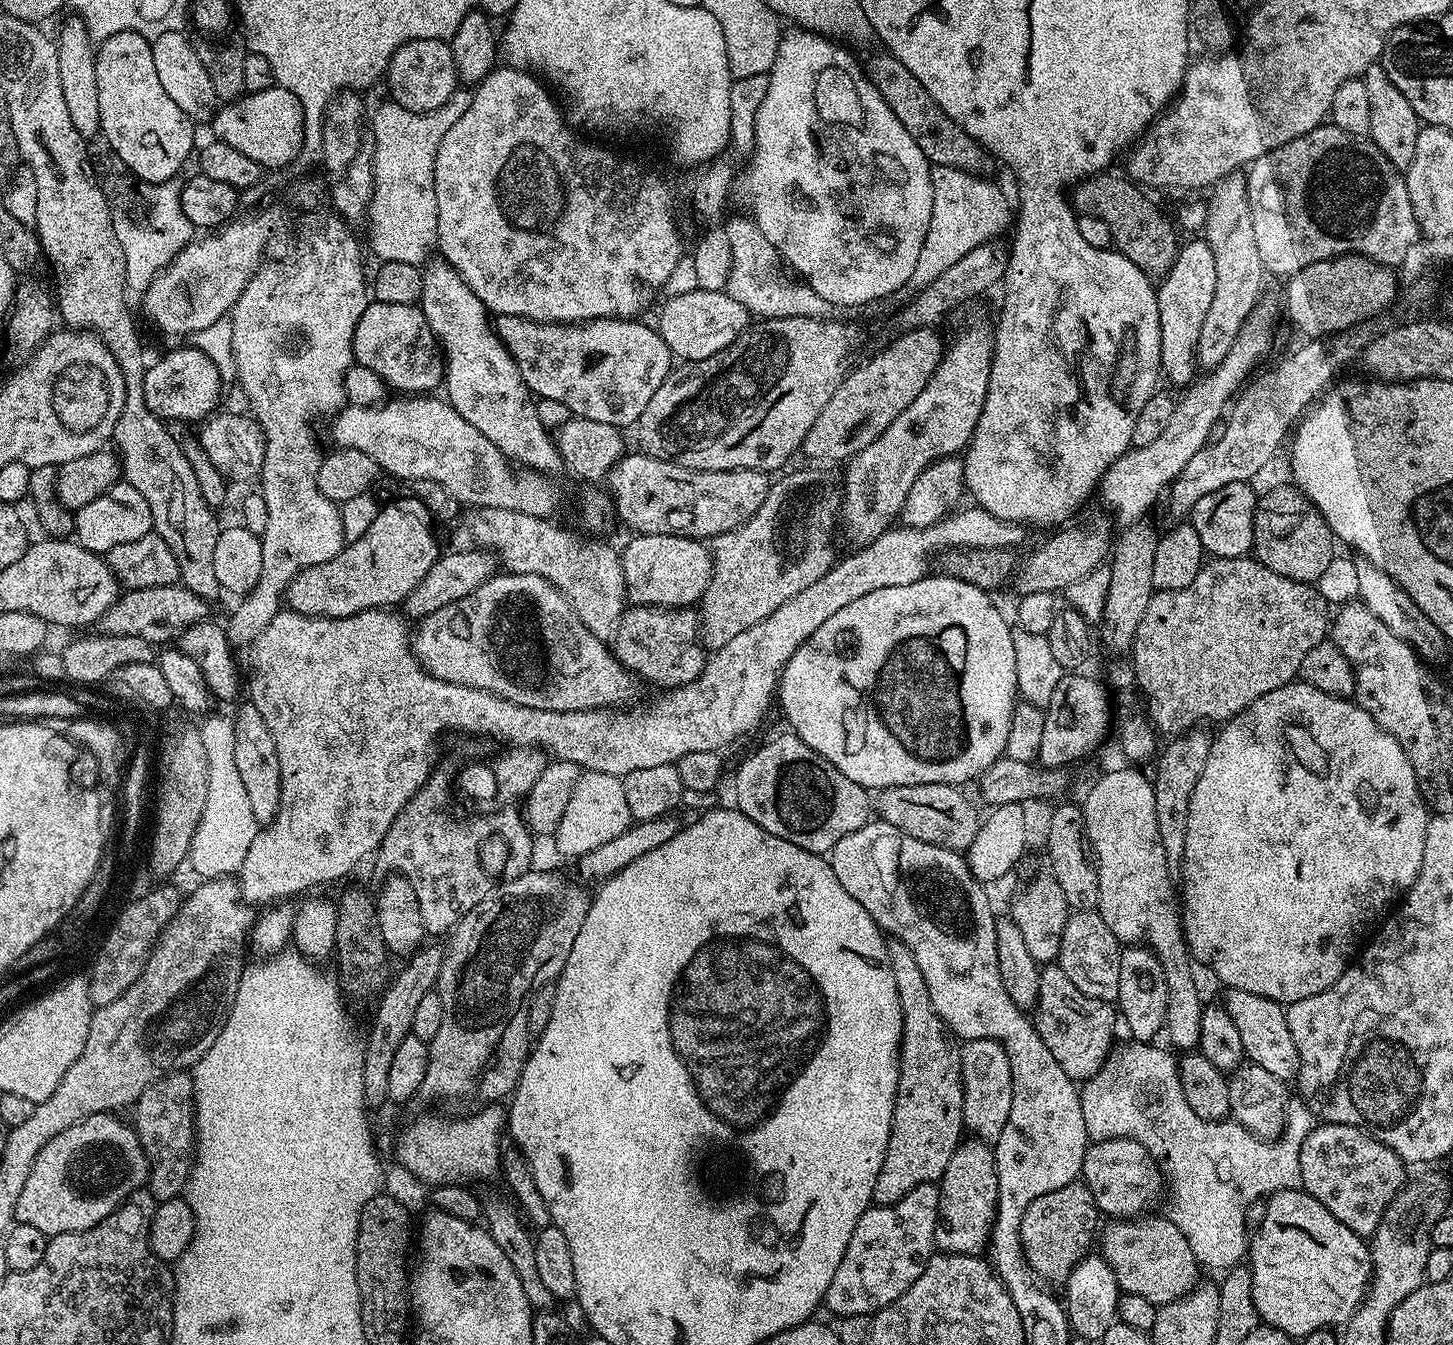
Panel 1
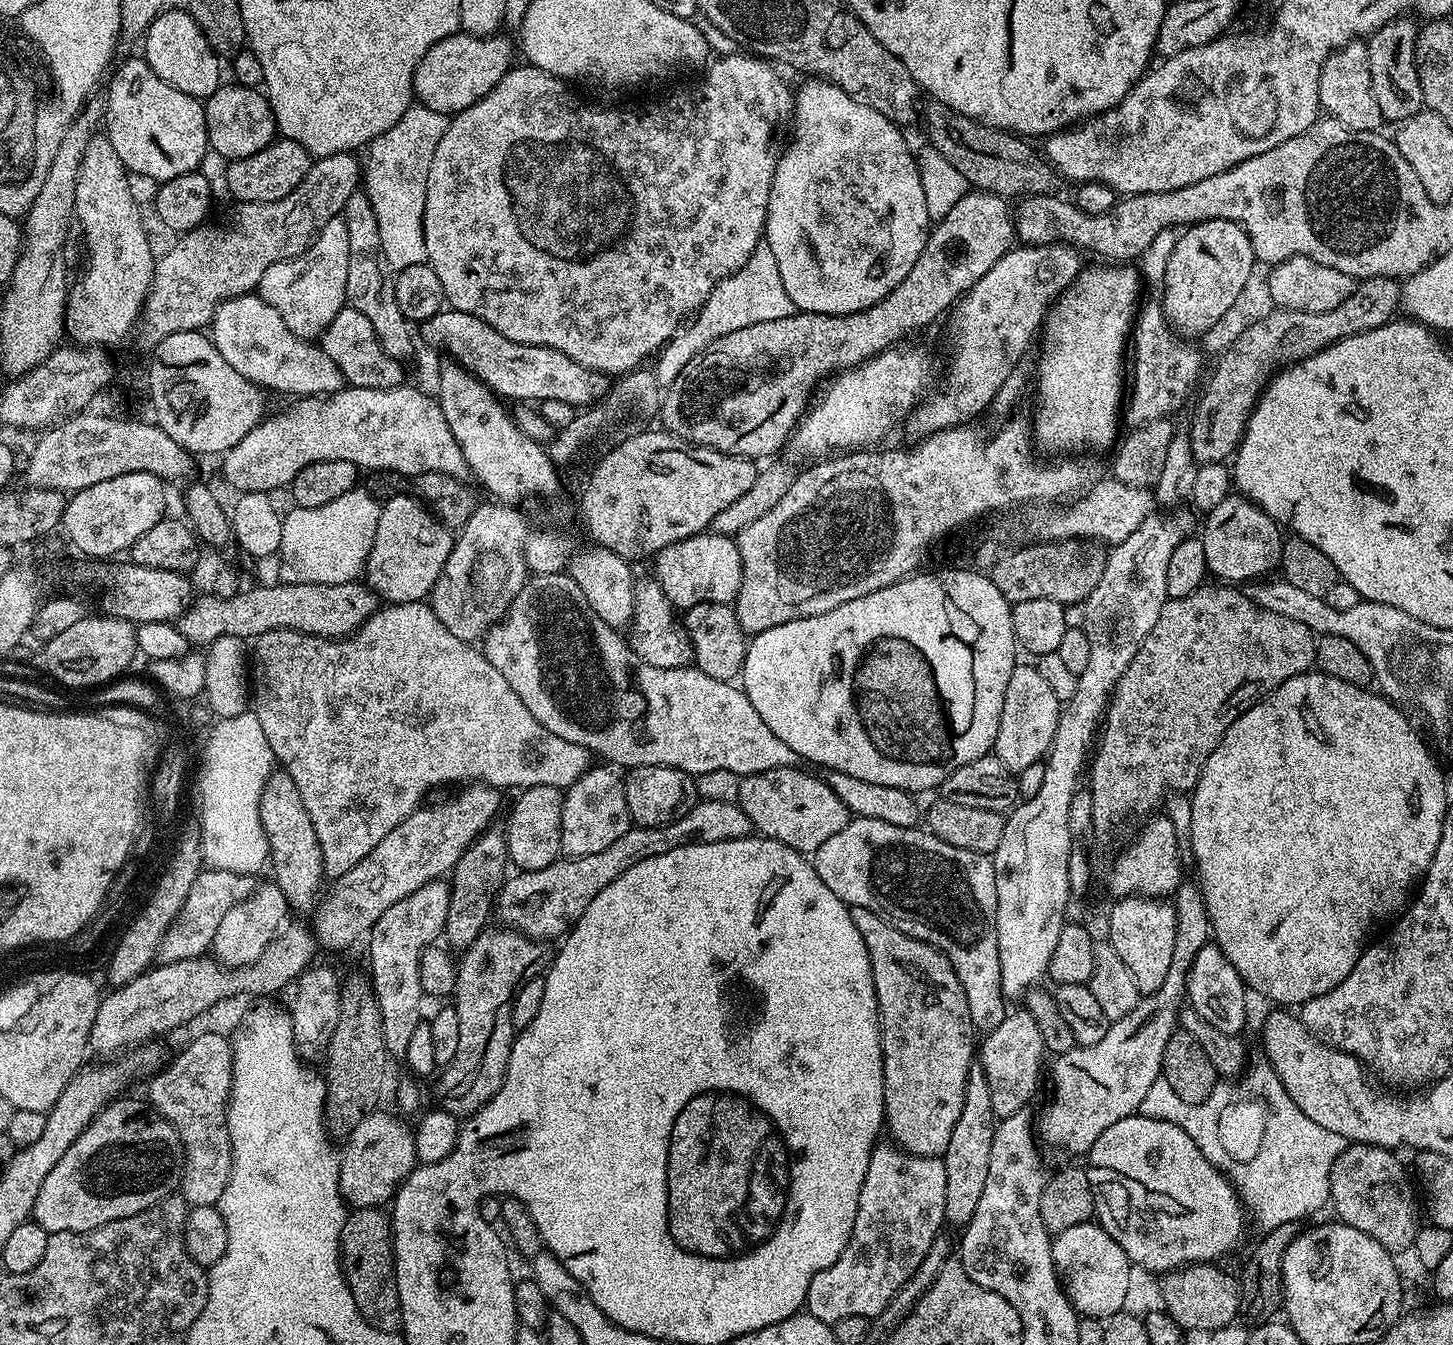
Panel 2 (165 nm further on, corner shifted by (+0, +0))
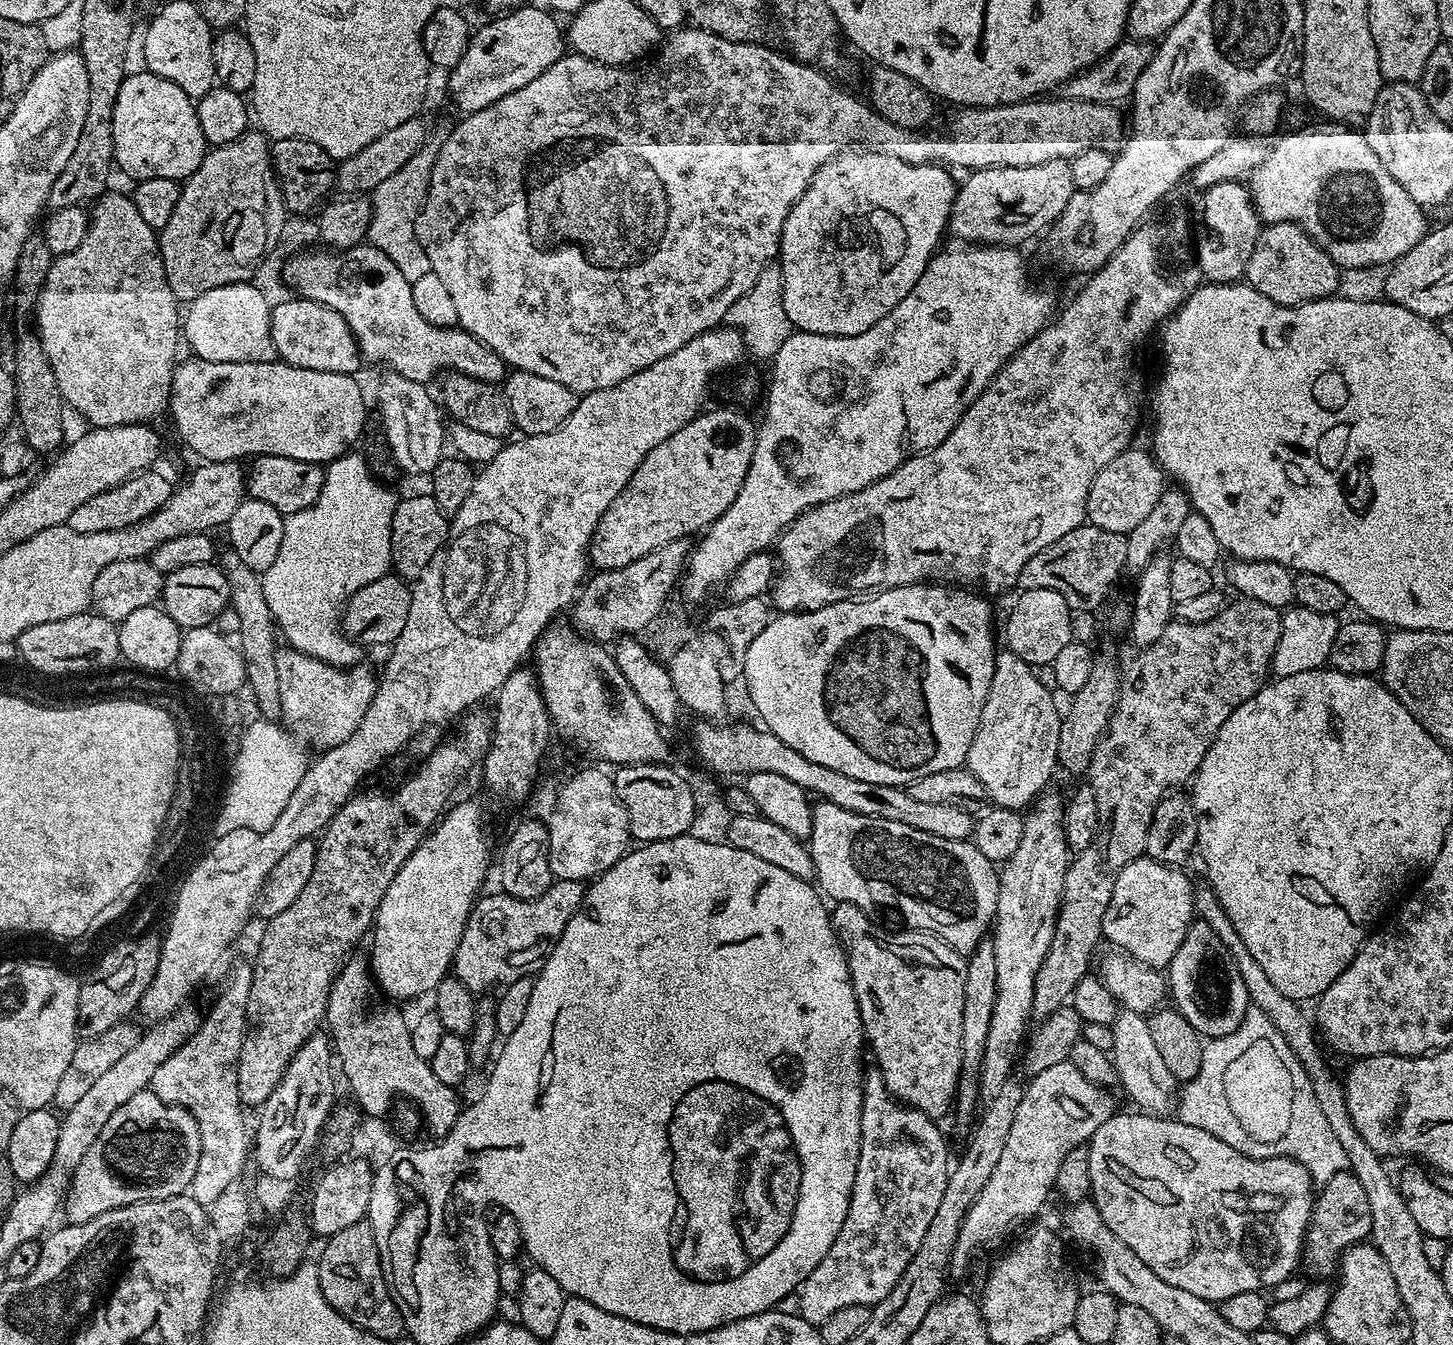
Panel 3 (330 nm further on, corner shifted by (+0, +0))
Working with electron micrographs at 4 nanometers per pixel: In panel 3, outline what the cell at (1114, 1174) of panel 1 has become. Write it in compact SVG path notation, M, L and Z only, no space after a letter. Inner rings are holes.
M1131 1110L1132 1112L1117 1111L1116 1115L1106 1118L1098 1130L1094 1130L1091 1140L1086 1147L1090 1154L1090 1186L1092 1187L1090 1199L1098 1206L1098 1214L1102 1214L1102 1222L1162 1278L1162 1282L1170 1282L1170 1286L1178 1286L1178 1290L1186 1290L1198 1298L1209 1302L1223 1302L1234 1298L1234 1294L1246 1294L1247 1292L1259 1292L1269 1290L1275 1284L1288 1280L1295 1268L1302 1264L1304 1250L1304 1235L1308 1229L1308 1223L1312 1221L1312 1205L1314 1203L1314 1185L1312 1176L1296 1160L1285 1156L1278 1158L1250 1158L1234 1146L1226 1146L1222 1138L1214 1138L1206 1130L1198 1130L1198 1126L1190 1126L1179 1118L1157 1116L1143 1110Z

